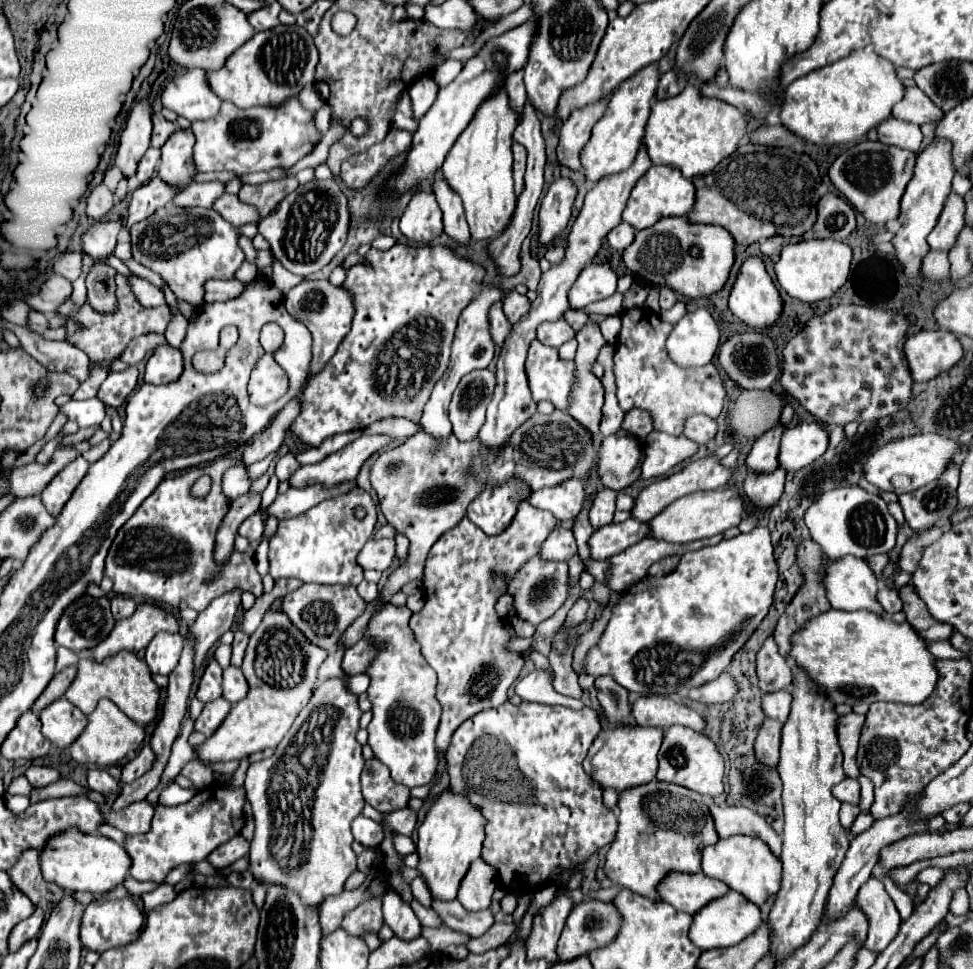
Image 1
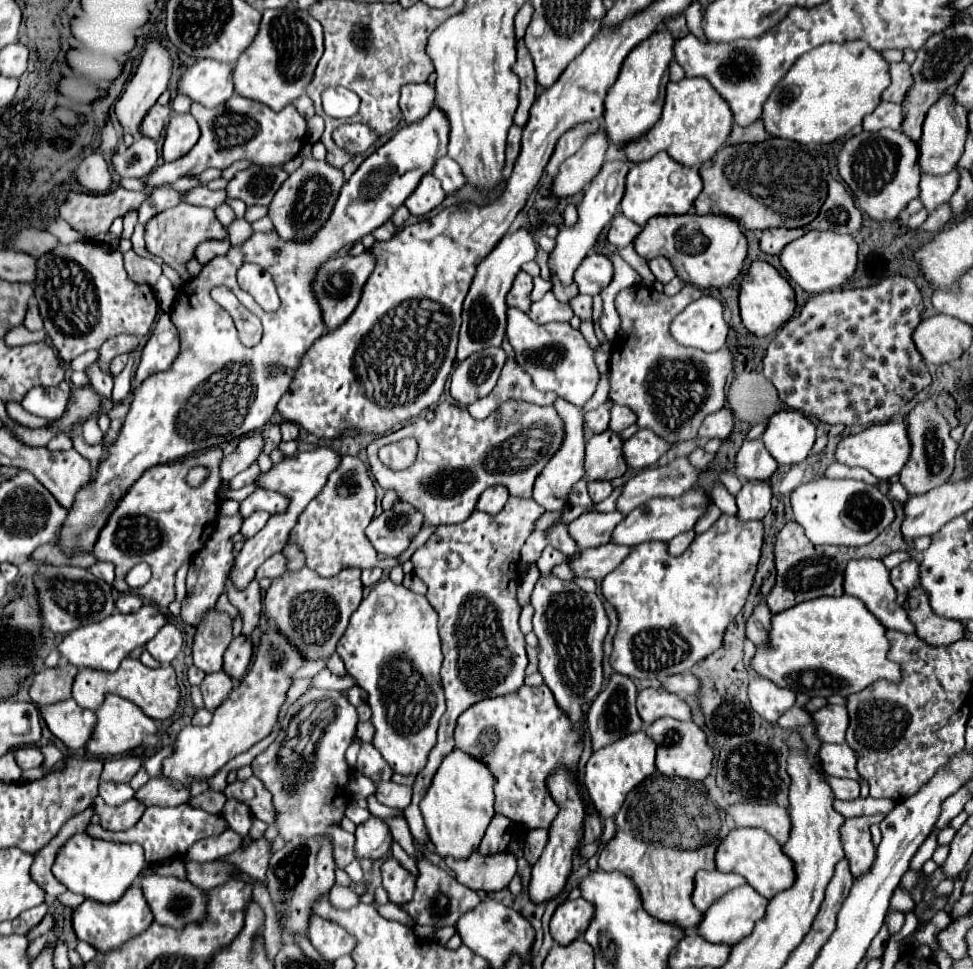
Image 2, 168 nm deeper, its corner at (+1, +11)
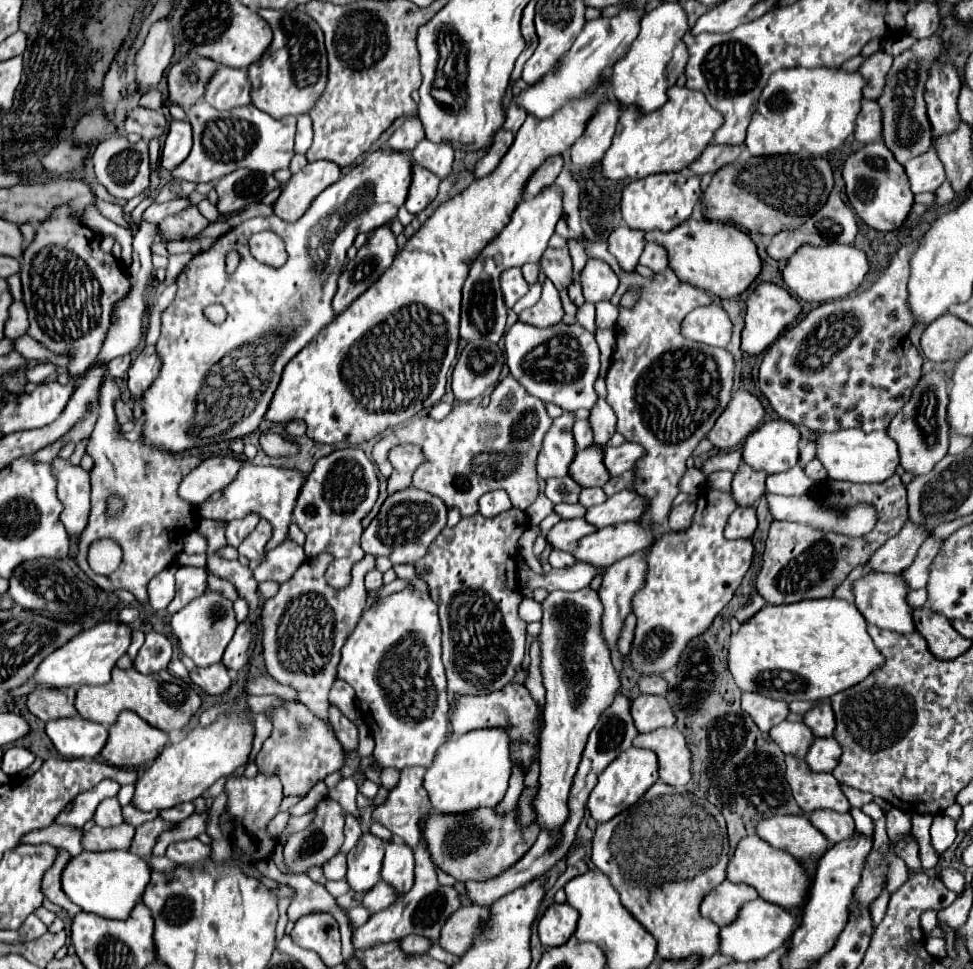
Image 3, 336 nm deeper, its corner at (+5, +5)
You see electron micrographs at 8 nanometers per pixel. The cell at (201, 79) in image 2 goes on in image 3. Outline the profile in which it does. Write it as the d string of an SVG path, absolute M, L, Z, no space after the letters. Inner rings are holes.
M221 65L213 73L203 99L215 109L233 109L249 105L249 89L247 71Z

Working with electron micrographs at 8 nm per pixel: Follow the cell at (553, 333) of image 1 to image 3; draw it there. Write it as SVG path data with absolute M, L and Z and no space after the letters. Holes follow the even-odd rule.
M547 279L543 283L541 299L529 309L529 315L521 313L519 321L545 329L545 327L551 327L555 323L561 323L561 319L563 319L563 305L561 305L561 299L559 299L559 291Z

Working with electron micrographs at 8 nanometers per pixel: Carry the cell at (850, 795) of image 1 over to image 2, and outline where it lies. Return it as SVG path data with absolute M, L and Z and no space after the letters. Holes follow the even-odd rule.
M821 743L819 749L819 761L821 769L833 777L847 777L847 779L859 779L859 773L855 769L855 753L849 745L833 745L833 743Z

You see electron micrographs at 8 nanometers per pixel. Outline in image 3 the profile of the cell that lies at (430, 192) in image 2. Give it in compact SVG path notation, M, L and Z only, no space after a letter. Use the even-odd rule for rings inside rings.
M417 163L413 165L413 181L409 187L409 195L407 195L407 211L417 215L419 211L423 211L435 197L437 197L437 189L439 189L439 177L433 175L431 171L425 171L423 167L419 167Z

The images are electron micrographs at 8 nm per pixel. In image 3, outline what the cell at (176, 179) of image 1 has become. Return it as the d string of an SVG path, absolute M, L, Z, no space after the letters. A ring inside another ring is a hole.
M171 121L169 133L167 133L167 139L163 145L161 167L167 171L175 169L179 163L183 163L183 159L189 155L189 151L191 151L189 121Z

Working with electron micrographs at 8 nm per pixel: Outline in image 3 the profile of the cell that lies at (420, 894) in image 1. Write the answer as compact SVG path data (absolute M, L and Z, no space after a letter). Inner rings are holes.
M423 767L403 769L397 787L391 789L391 793L389 793L389 799L373 811L373 823L381 823L383 827L387 827L393 835L397 835L401 841L405 841L405 845L409 845L411 849L419 841L419 819L423 817L423 813L431 811L427 791L423 789L423 775L425 775Z

